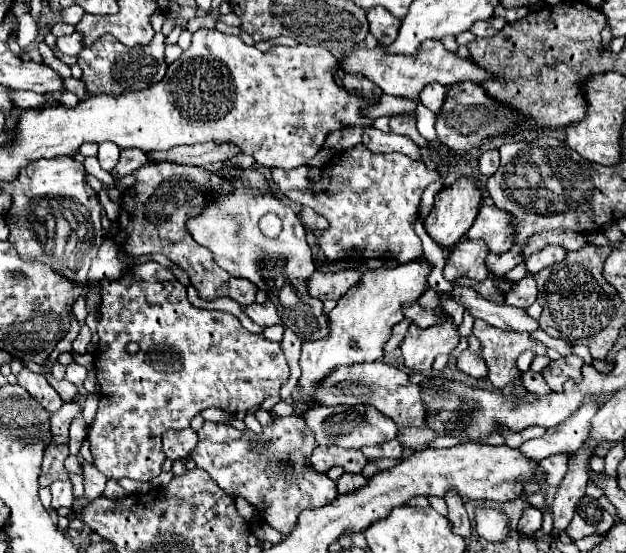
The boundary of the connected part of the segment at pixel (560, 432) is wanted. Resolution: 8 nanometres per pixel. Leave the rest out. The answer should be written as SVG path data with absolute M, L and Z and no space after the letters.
M588 401L588 405L582 405L566 421L558 423L552 429L546 429L546 433L540 439L530 439L522 443L520 451L534 461L542 461L544 457L550 457L554 453L572 455L584 443L584 437L588 435L590 419L596 411L598 411L596 405Z

